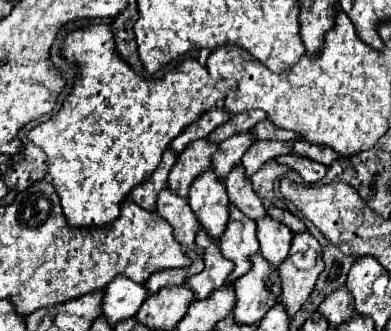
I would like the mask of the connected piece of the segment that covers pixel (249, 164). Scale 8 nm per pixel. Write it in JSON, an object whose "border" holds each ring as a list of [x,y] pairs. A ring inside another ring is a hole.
{"border":[[[268,140],[254,142],[242,158],[246,178],[250,178],[256,170],[260,170],[268,160],[272,160],[280,154],[286,154],[286,152],[290,152],[290,148],[284,142],[268,142]]]}

